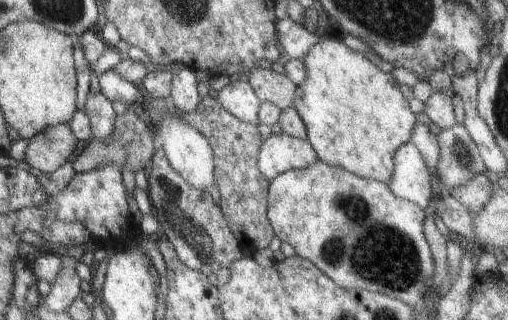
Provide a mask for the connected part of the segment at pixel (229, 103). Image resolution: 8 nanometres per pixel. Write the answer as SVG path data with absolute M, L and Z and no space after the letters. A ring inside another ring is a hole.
M229 80L227 85L217 91L215 100L223 110L240 121L258 124L257 111L261 102L247 81Z

